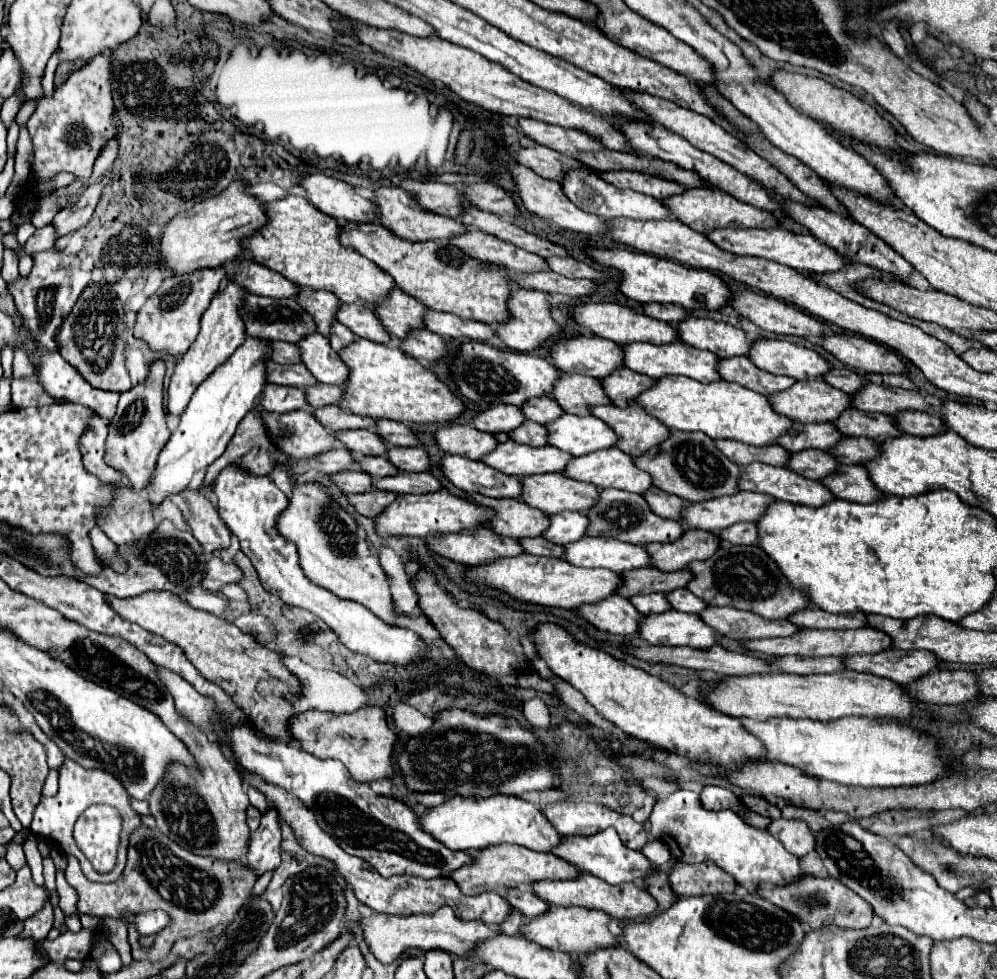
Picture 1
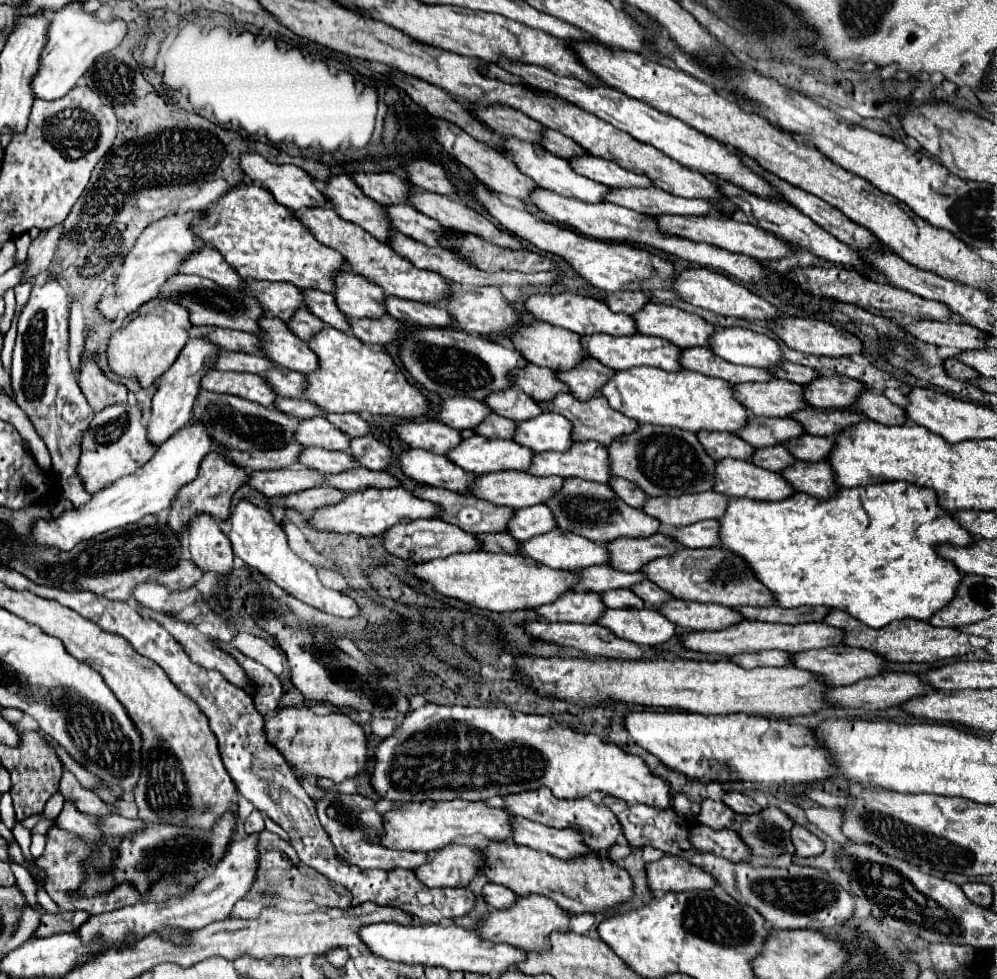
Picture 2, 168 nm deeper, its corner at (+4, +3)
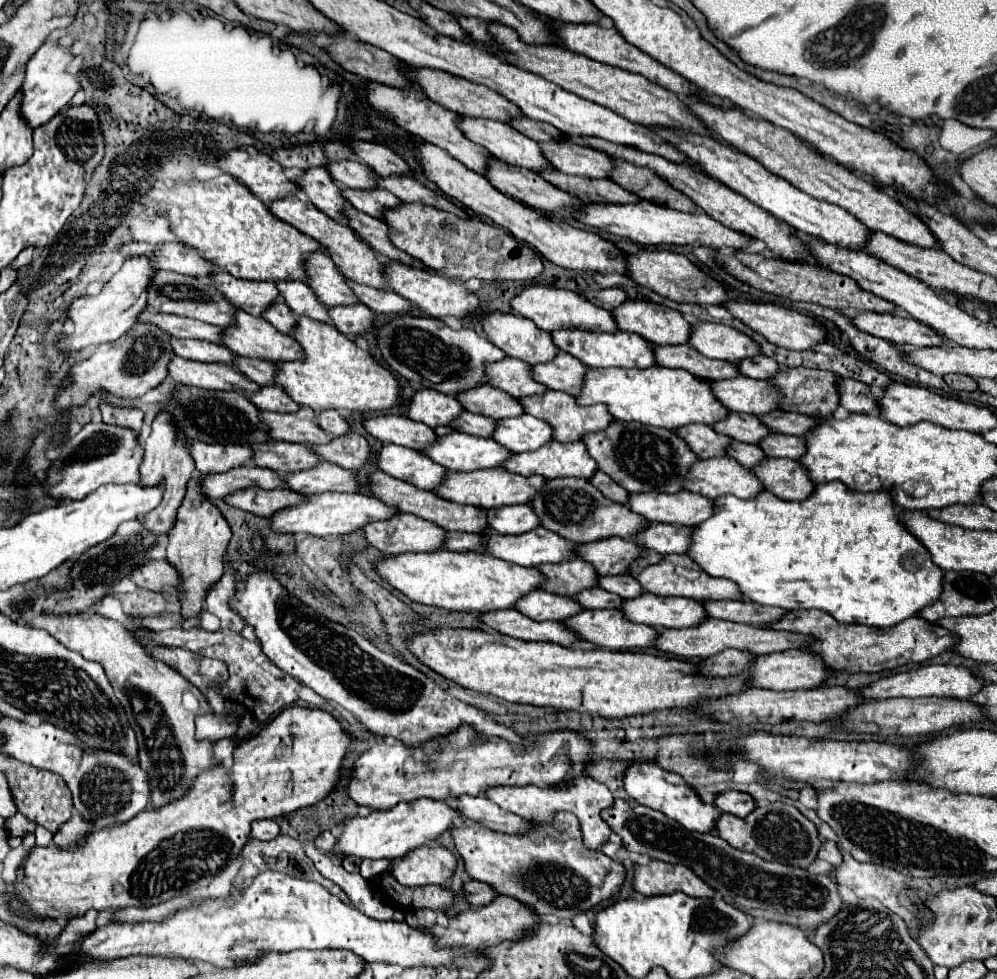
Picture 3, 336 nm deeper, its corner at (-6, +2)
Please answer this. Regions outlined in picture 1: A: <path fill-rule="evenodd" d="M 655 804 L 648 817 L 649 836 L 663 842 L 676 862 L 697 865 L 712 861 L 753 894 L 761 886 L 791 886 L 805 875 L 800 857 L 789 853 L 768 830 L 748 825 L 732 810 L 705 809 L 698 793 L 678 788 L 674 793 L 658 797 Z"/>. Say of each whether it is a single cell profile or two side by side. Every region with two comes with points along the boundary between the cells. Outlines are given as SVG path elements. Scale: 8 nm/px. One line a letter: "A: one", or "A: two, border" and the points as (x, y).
A: one

